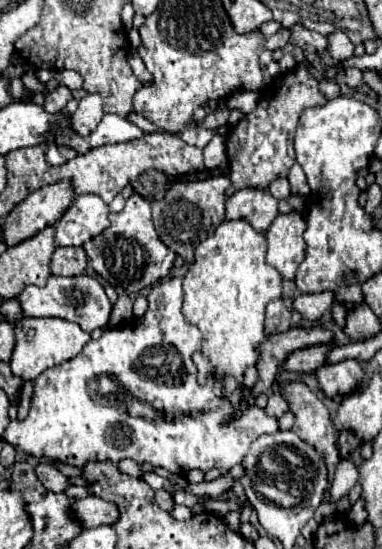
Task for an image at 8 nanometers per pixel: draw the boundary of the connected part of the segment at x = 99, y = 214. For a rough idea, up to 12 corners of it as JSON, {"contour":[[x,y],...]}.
{"contour":[[97,195],[77,197],[55,223],[57,247],[81,247],[109,227]]}

